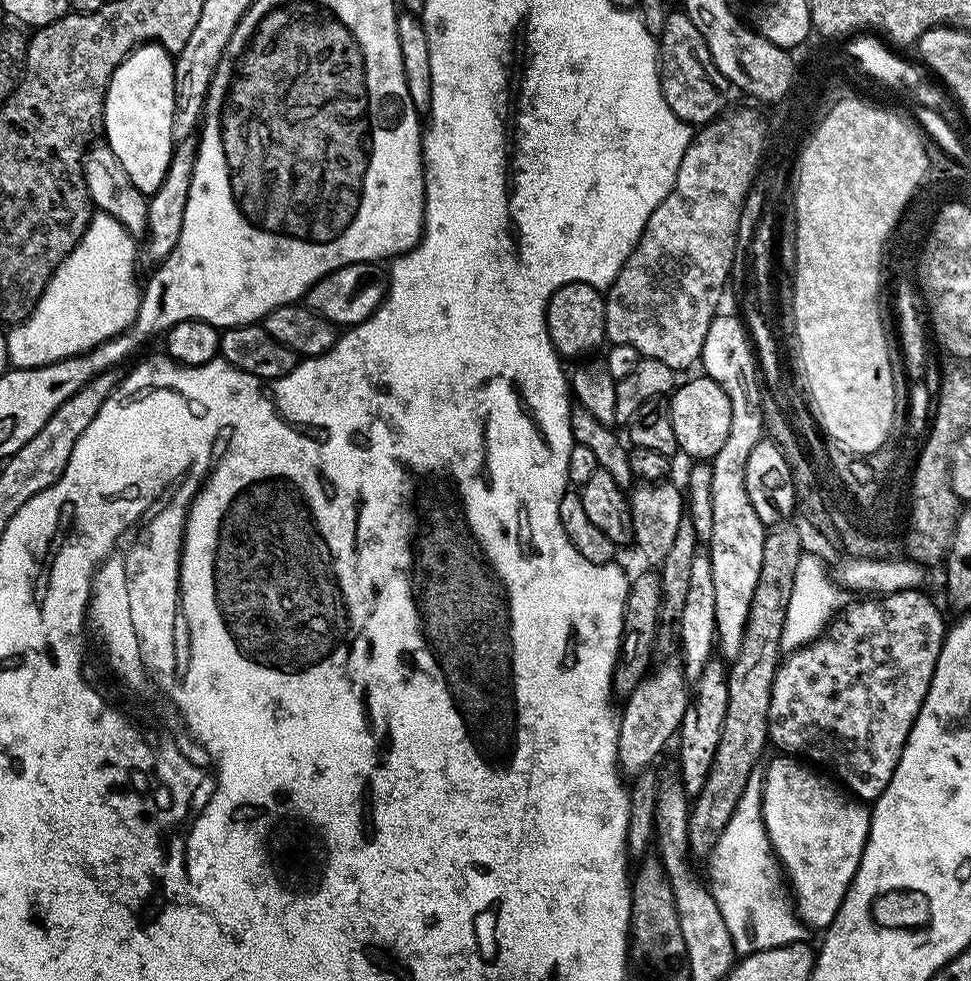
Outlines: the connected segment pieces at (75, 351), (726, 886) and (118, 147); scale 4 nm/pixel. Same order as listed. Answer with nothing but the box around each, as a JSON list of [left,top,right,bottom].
[[5,211,142,368],[706,774,806,951],[102,43,174,194]]

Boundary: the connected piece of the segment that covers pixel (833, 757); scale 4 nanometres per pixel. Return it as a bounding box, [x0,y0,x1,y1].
[768,590,946,802]

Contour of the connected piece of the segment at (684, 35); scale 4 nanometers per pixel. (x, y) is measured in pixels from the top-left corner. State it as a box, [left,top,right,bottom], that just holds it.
[658,10,729,126]

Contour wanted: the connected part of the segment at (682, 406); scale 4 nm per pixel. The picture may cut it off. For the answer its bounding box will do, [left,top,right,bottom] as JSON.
[670,374,730,462]

